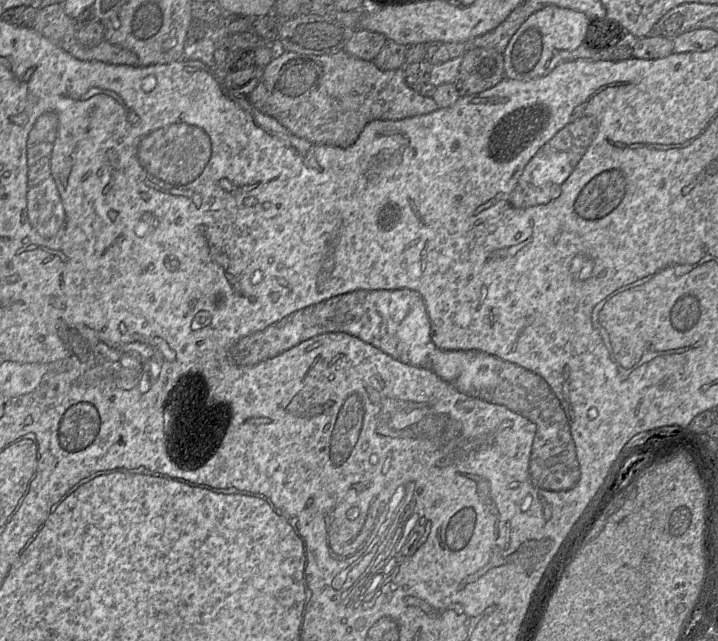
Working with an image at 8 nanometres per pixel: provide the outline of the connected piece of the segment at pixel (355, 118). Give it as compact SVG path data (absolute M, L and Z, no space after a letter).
M344 50L325 55L277 51L265 66L257 87L247 98L257 110L276 119L297 137L313 144L340 148L354 144L371 121L400 120L428 114L439 108L432 97L422 96L406 84L404 68L381 70L373 61L356 58Z

